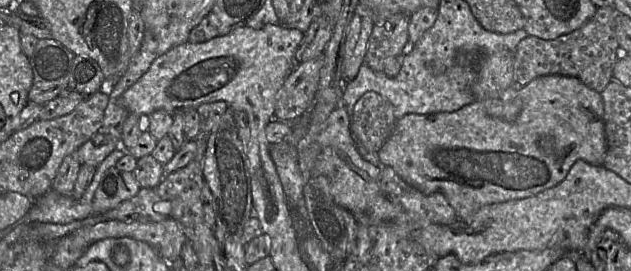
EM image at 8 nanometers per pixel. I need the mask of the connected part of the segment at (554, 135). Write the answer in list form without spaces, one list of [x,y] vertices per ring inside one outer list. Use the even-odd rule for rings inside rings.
[[[546,75],[533,79],[525,86],[518,86],[518,94],[522,99],[522,110],[513,122],[506,122],[489,116],[481,102],[472,103],[454,112],[439,112],[433,114],[406,114],[398,118],[395,127],[381,149],[377,152],[380,166],[391,167],[407,184],[424,194],[442,194],[454,209],[458,220],[469,220],[481,207],[502,203],[510,200],[524,199],[534,196],[544,190],[561,183],[577,160],[583,160],[591,165],[602,166],[606,151],[607,140],[604,127],[604,104],[600,93],[588,88],[576,77],[563,75]]]

